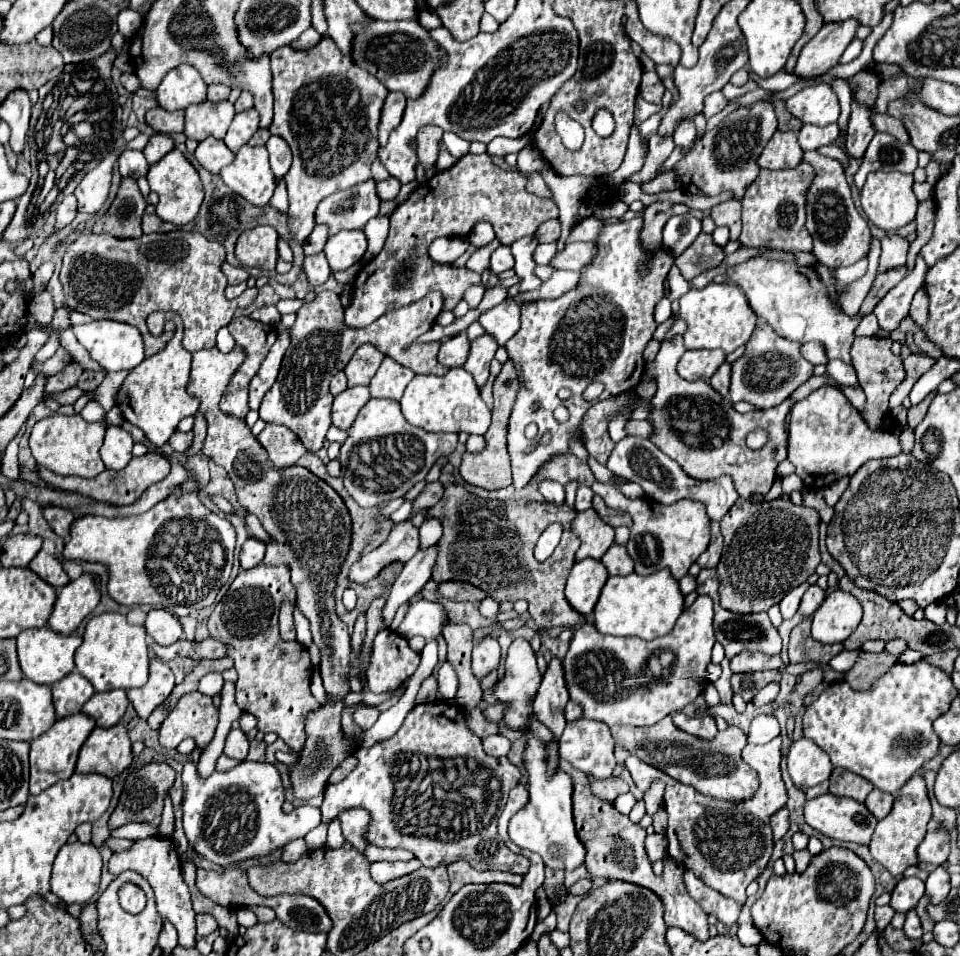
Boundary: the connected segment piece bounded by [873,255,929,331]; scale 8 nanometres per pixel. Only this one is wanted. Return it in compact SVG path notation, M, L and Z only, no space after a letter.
M917 257L917 265L913 269L913 273L909 277L905 277L899 285L895 285L891 289L889 295L885 295L873 309L873 313L879 319L879 327L885 331L895 331L897 329L897 321L901 321L907 313L909 313L909 305L911 299L915 295L915 291L919 287L923 287L923 279L927 273L927 265L923 261L923 257Z

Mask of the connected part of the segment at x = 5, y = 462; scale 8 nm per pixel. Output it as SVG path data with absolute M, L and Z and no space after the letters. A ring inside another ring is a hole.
M26 422L21 427L17 437L6 447L5 454L1 460L1 471L9 479L16 480L20 477L20 467L18 464L19 442L25 432Z

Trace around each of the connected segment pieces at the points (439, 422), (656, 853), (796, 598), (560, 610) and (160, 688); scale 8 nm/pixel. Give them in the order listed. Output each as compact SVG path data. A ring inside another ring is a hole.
M459 367L459 369L449 369L447 375L437 377L437 375L415 375L413 381L407 385L405 395L403 395L403 415L405 419L421 427L425 431L435 431L435 433L485 433L489 423L491 423L491 411L483 403L477 383L469 373Z
M647 835L645 839L645 849L647 849L647 855L649 855L649 861L655 863L655 861L663 861L667 857L667 841L665 841L665 835Z
M809 583L799 585L799 587L797 587L797 589L793 589L789 595L785 595L785 597L783 597L783 601L779 603L781 613L783 613L783 619L789 619L789 617L793 617L793 615L797 613L799 601L801 601L801 597L803 597L803 593L805 593L807 589L809 589Z
M451 485L445 489L443 499L429 509L427 517L437 517L443 523L443 537L439 541L439 557L437 565L433 567L433 581L469 581L475 587L489 593L489 597L497 601L515 601L515 599L527 599L529 601L529 613L535 621L535 625L545 631L551 627L573 627L581 625L587 619L573 611L569 601L565 599L565 581L571 571L575 559L575 551L579 549L579 539L571 531L571 521L575 517L575 511L571 511L567 505L551 505L551 503L537 503L537 501L473 501L473 495L467 493L461 485ZM561 523L563 525L563 537L557 545L555 553L547 561L537 561L533 557L533 547L537 543L537 537L551 525Z
M159 659L149 663L149 681L139 689L129 689L127 697L141 719L147 719L151 711L161 705L175 687L173 671Z

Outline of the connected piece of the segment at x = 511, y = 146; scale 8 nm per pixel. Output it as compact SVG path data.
M519 137L519 139L493 139L489 145L487 145L487 153L489 155L497 155L497 157L505 157L505 162L510 166L515 166L517 163L517 151L521 151L525 147L525 137Z

